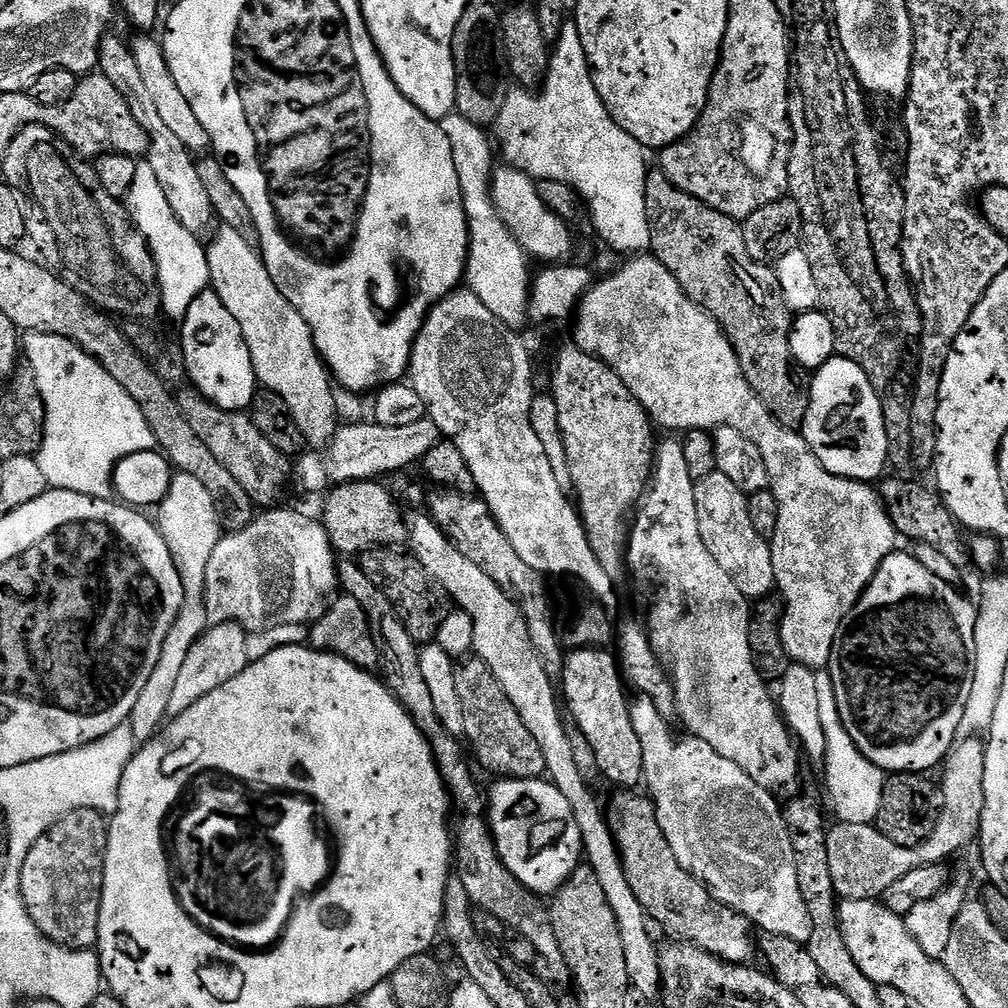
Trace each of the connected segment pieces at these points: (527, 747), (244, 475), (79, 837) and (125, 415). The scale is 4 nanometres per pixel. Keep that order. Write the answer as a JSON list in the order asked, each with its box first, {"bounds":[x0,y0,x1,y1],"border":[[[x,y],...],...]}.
[{"bounds":[456,658,546,779],"border":[[[479,658],[465,659],[456,669],[456,681],[458,698],[462,702],[462,715],[466,722],[464,736],[470,745],[475,763],[480,763],[486,771],[493,772],[493,777],[496,778],[541,779],[545,775],[546,766],[546,758],[542,758],[542,749],[530,735],[530,730],[526,730],[518,710],[514,710],[514,702],[506,698],[506,690],[498,686],[498,678],[494,678],[490,666],[486,666],[486,662]]]},{"bounds":[179,390,294,506],"border":[[[187,390],[188,392],[179,393],[180,408],[184,412],[186,422],[190,422],[194,434],[198,434],[198,438],[202,438],[202,443],[214,453],[214,458],[218,458],[218,462],[222,462],[222,466],[226,466],[226,470],[230,470],[230,475],[238,481],[238,486],[242,486],[242,490],[246,490],[246,494],[250,494],[253,505],[268,504],[264,506],[272,506],[277,503],[276,500],[280,496],[280,491],[284,488],[284,483],[288,480],[288,475],[293,475],[294,464],[289,457],[283,456],[278,449],[268,441],[258,426],[254,426],[251,415],[247,411],[231,412],[230,410],[222,410],[218,406],[214,406],[208,399],[200,395],[195,390]]]},{"bounds":[20,808,108,950],"border":[[[93,808],[70,810],[30,846],[30,854],[26,854],[20,867],[22,898],[34,926],[64,948],[92,950],[96,947],[108,825],[105,813]]]},{"bounds":[22,332,156,500],"border":[[[30,332],[23,337],[22,352],[34,370],[44,403],[44,441],[40,444],[38,459],[49,489],[70,490],[96,500],[109,499],[114,492],[112,469],[117,462],[130,454],[151,452],[156,448],[156,439],[146,418],[142,418],[142,410],[138,410],[138,402],[134,402],[134,398],[130,398],[130,394],[126,394],[106,370],[102,370],[97,360],[66,338]]]}]

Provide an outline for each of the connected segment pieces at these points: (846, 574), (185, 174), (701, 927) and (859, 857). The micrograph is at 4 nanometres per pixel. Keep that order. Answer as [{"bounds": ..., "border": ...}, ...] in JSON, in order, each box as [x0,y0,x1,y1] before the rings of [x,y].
[{"bounds":[574,254,898,670],"border":[[[636,254],[625,260],[628,261],[617,272],[610,273],[605,280],[597,279],[589,288],[588,293],[580,300],[580,306],[574,313],[574,321],[576,320],[574,343],[583,352],[597,356],[602,362],[606,362],[606,366],[610,366],[614,370],[614,374],[618,374],[618,378],[622,378],[622,382],[626,382],[626,390],[630,390],[630,394],[634,394],[634,398],[638,398],[638,402],[647,410],[648,416],[657,429],[669,428],[672,431],[669,433],[683,434],[699,428],[705,430],[733,428],[738,430],[738,434],[746,434],[746,438],[750,438],[750,442],[754,442],[754,446],[758,446],[758,450],[762,450],[762,458],[766,461],[766,474],[770,490],[774,494],[774,498],[778,498],[778,530],[774,530],[774,534],[770,537],[770,547],[774,562],[776,588],[784,606],[782,646],[786,646],[789,661],[806,665],[813,670],[825,669],[829,664],[830,654],[834,650],[834,638],[838,638],[838,626],[842,626],[846,614],[850,614],[850,610],[858,602],[858,598],[867,590],[880,563],[897,547],[898,533],[896,527],[892,525],[892,519],[888,517],[888,512],[884,509],[883,502],[880,501],[880,493],[871,483],[863,480],[847,480],[841,476],[830,474],[830,470],[826,470],[818,462],[818,458],[810,450],[808,443],[804,441],[803,435],[797,429],[782,426],[782,422],[778,422],[778,418],[774,418],[770,414],[770,410],[766,410],[766,406],[758,398],[758,394],[754,394],[750,382],[746,382],[746,378],[742,374],[742,366],[738,362],[738,354],[734,354],[734,346],[730,346],[726,334],[720,329],[719,322],[684,293],[682,286],[678,286],[678,278],[674,278],[674,274],[670,274],[670,270],[666,270],[666,266],[662,266],[662,262],[658,262],[656,257],[651,254]]]},{"bounds":[99,35,214,237],"border":[[[105,35],[100,43],[99,75],[110,78],[110,83],[116,87],[118,94],[126,98],[126,106],[130,106],[130,114],[134,114],[138,126],[146,130],[148,135],[146,163],[158,177],[158,183],[166,194],[166,202],[170,202],[170,210],[174,210],[178,222],[182,222],[182,226],[186,226],[190,234],[203,237],[213,227],[214,213],[210,206],[210,198],[202,187],[202,181],[198,175],[197,157],[186,146],[182,146],[179,138],[162,123],[157,106],[138,71],[138,65],[134,62],[131,47],[125,41],[123,44],[118,37],[112,35]]]},{"bounds":[606,790,754,964],"border":[[[620,790],[617,793],[612,800],[612,805],[607,805],[606,815],[612,826],[612,837],[620,848],[626,882],[630,882],[630,890],[634,890],[638,902],[642,902],[649,921],[653,925],[661,924],[672,935],[669,937],[698,946],[702,950],[714,954],[725,964],[748,964],[751,961],[752,952],[754,956],[753,924],[742,913],[735,912],[730,906],[715,899],[709,892],[708,886],[696,879],[691,872],[687,872],[678,862],[678,858],[674,858],[674,850],[670,850],[670,846],[666,842],[666,834],[662,834],[662,826],[658,826],[656,805],[647,795],[639,796],[639,791],[636,790]]]},{"bounds":[828,734,988,901],"border":[[[973,734],[971,736],[965,736],[953,747],[952,751],[948,754],[946,761],[942,766],[942,773],[944,777],[939,777],[938,787],[940,789],[940,817],[938,818],[938,826],[934,826],[934,834],[930,834],[930,838],[926,838],[926,842],[922,842],[918,846],[913,848],[907,848],[906,846],[898,846],[897,844],[887,844],[878,841],[878,833],[871,824],[841,824],[839,822],[833,823],[828,828],[828,849],[830,850],[830,878],[834,878],[834,890],[837,897],[840,900],[875,900],[879,901],[883,897],[884,892],[890,887],[893,882],[898,878],[903,878],[905,874],[910,874],[910,870],[918,870],[918,866],[930,866],[931,864],[942,864],[951,861],[951,856],[956,856],[963,850],[967,844],[975,845],[977,843],[980,834],[980,823],[982,822],[982,810],[984,809],[984,779],[986,778],[986,772],[988,771],[988,754],[986,751],[986,744],[979,735]]]}]

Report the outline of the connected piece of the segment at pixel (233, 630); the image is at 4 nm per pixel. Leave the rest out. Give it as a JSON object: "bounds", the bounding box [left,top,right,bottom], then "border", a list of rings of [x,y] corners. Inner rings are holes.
{"bounds":[168,623,250,718],"border":[[[226,623],[212,624],[203,636],[197,638],[190,654],[186,654],[186,663],[178,673],[168,706],[169,717],[175,718],[186,710],[190,710],[190,706],[194,706],[198,698],[206,698],[206,694],[218,690],[218,686],[226,686],[230,678],[238,678],[238,674],[242,674],[242,670],[248,668],[250,663],[246,658],[248,637],[249,633],[237,624]]]}

